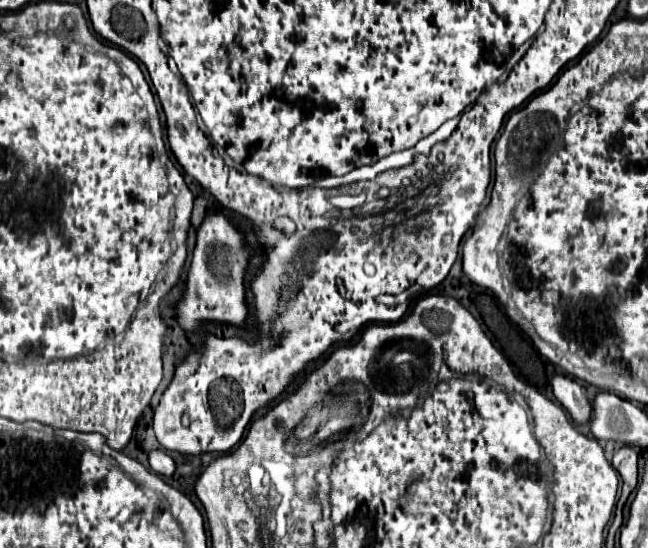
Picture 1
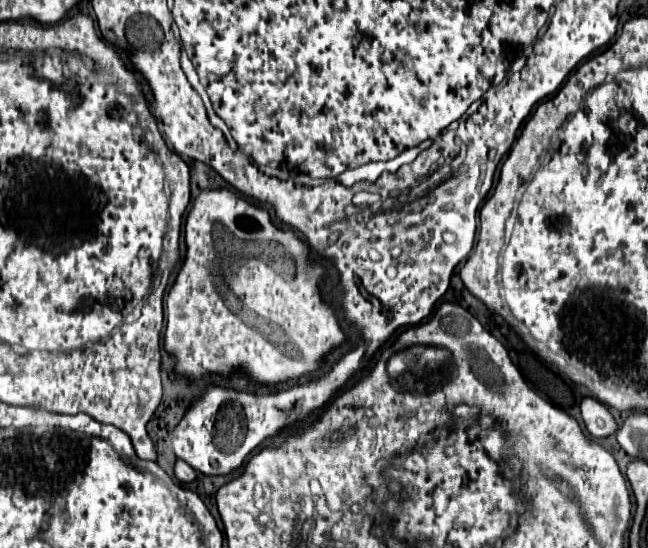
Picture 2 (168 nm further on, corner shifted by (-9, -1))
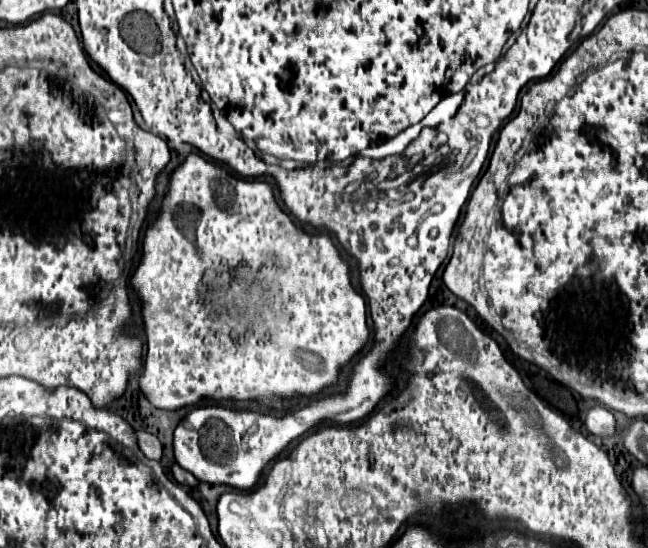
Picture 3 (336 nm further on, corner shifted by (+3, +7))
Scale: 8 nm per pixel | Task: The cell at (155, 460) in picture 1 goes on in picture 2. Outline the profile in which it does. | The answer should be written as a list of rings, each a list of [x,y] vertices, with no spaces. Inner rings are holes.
[[[176,460],[174,464],[174,474],[180,482],[192,482],[196,478],[196,472],[192,466],[188,466],[184,460]]]

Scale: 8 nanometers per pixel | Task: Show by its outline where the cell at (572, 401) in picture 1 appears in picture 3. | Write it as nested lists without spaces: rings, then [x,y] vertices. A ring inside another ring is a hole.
[[[594,406],[586,412],[586,428],[594,436],[614,436],[616,420],[610,410],[606,410],[602,406]]]

